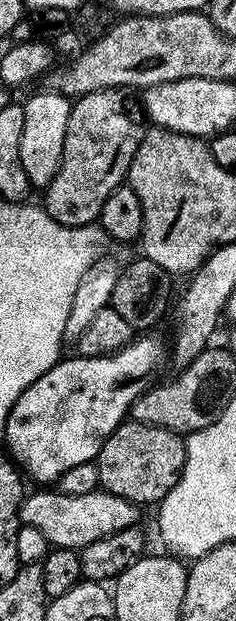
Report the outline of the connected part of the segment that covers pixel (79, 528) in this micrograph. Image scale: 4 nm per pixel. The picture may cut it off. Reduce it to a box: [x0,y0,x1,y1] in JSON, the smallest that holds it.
[20,490,137,550]

